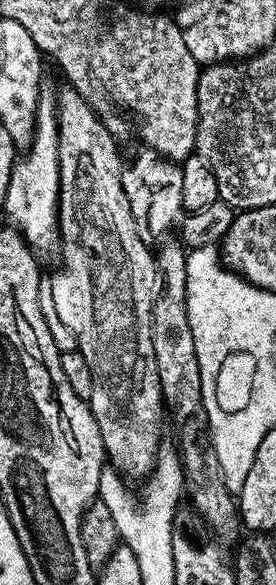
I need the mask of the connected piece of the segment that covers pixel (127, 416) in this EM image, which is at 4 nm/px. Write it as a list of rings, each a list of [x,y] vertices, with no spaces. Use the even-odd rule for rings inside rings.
[[[73,88],[57,92],[57,129],[57,231],[61,269],[54,274],[53,285],[50,288],[48,285],[47,296],[53,299],[50,300],[51,306],[55,314],[63,318],[63,326],[76,336],[76,351],[81,352],[83,358],[87,358],[87,366],[91,366],[91,398],[87,403],[95,422],[99,422],[99,434],[103,434],[108,463],[122,477],[141,482],[153,471],[157,452],[163,443],[163,401],[155,366],[155,346],[151,346],[151,310],[153,291],[157,288],[157,262],[150,245],[139,238],[135,218],[131,218],[131,206],[121,181],[123,159],[117,153],[117,144],[112,134],[101,125],[100,118],[93,113],[92,106]]]

